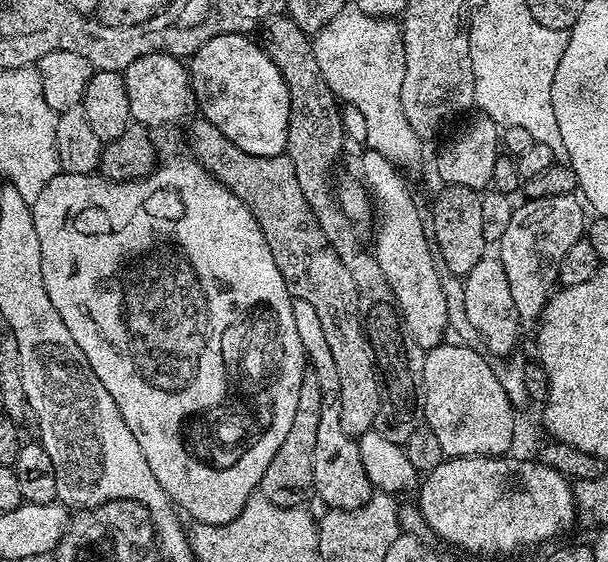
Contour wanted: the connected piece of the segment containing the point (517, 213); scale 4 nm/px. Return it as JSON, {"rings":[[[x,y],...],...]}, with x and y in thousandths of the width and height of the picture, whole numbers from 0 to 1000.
{"rings":[[[946,345],[890,349],[870,352],[855,361],[847,367],[844,386],[837,390],[837,399],[831,404],[831,420],[824,420],[817,434],[817,445],[821,445],[817,457],[831,477],[831,491],[837,491],[837,521],[844,527],[844,541],[850,541],[855,568],[862,575],[878,575],[887,557],[896,548],[900,532],[914,514],[923,463],[929,463],[929,448],[936,448],[936,441],[942,441],[942,434],[949,434],[949,427],[961,422],[959,374],[962,375],[962,367]]]}

